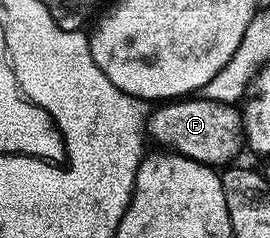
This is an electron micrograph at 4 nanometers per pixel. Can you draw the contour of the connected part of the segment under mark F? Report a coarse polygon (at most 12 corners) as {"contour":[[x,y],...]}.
{"contour":[[177,98],[151,113],[157,145],[228,166],[245,147],[239,107]]}

